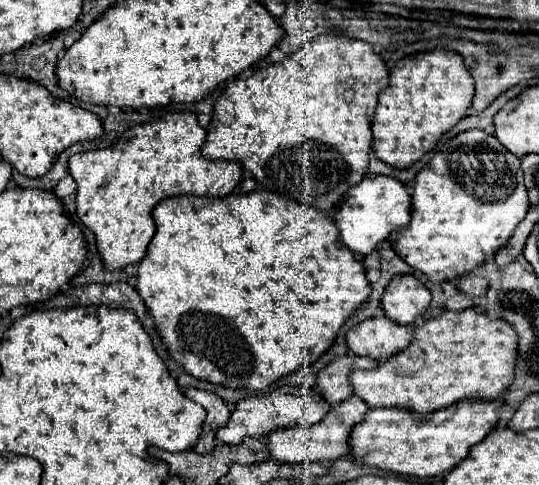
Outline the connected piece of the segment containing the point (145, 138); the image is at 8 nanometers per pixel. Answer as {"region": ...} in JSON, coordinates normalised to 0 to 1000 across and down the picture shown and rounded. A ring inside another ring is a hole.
{"region":[[[343,227],[343,231],[314,231],[314,235],[306,235],[302,243],[295,243],[295,247],[288,247],[288,252],[254,256],[254,260],[239,264],[239,268],[228,276],[228,285],[224,285],[217,297],[202,301],[202,305],[158,309],[158,313],[143,313],[143,318],[135,318],[135,322],[128,326],[128,355],[132,355],[132,363],[135,363],[139,375],[143,375],[143,441],[147,441],[147,449],[154,454],[154,462],[165,466],[165,470],[176,478],[184,524],[187,524],[191,540],[206,548],[202,557],[217,557],[217,553],[232,553],[236,544],[254,544],[254,540],[262,540],[262,532],[269,528],[269,515],[273,515],[280,491],[288,487],[288,454],[284,454],[280,437],[284,437],[288,421],[299,416],[302,408],[332,404],[332,400],[358,400],[358,404],[380,404],[380,408],[410,408],[410,404],[429,400],[429,396],[443,384],[447,363],[451,363],[451,342],[443,342],[440,334],[429,334],[429,330],[388,330],[388,326],[380,326],[377,313],[373,313],[373,301],[377,301],[377,297],[380,297],[380,264],[369,260],[362,231]]]}

